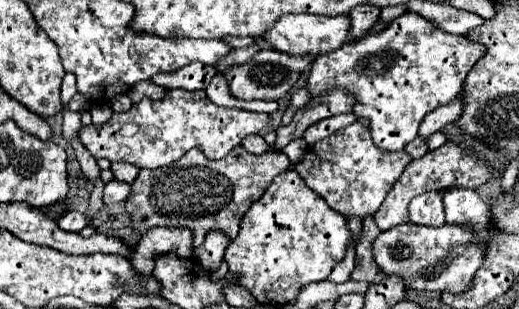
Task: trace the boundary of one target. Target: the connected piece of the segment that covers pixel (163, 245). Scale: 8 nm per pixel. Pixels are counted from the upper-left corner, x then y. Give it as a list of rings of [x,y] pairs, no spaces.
[[[158,227],[158,229],[150,229],[150,233],[144,233],[134,257],[130,259],[132,267],[144,275],[150,275],[154,269],[154,257],[160,253],[170,253],[174,251],[178,257],[188,259],[194,253],[194,245],[192,245],[192,233],[190,229],[166,229],[166,227]]]

